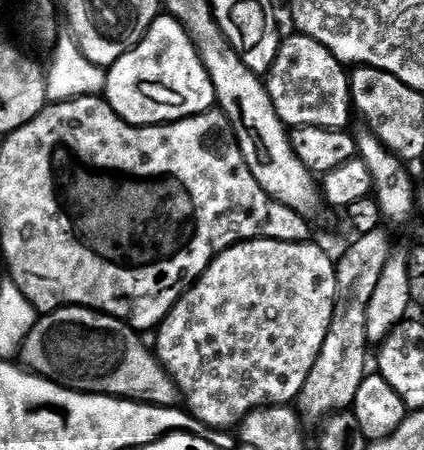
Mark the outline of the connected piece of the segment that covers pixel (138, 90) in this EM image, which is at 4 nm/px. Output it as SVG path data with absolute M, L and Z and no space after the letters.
M160 16L149 28L149 32L121 60L117 60L107 70L107 88L105 100L113 108L121 120L134 126L164 126L166 122L180 122L183 118L191 118L195 114L204 114L216 105L217 99L213 80L199 59L193 40L185 32L185 28L176 18Z

